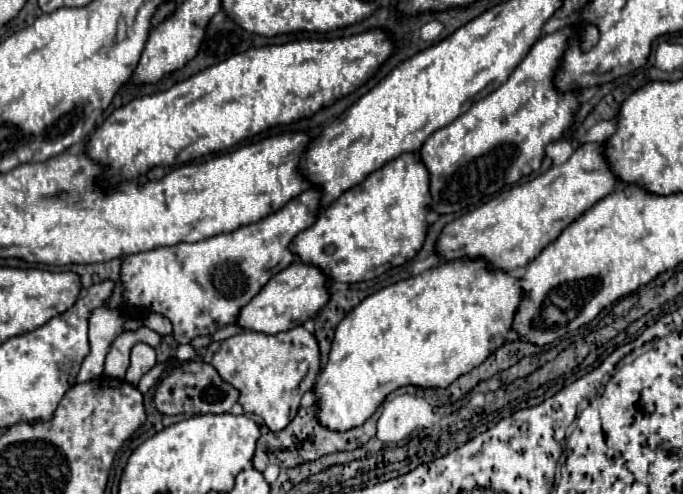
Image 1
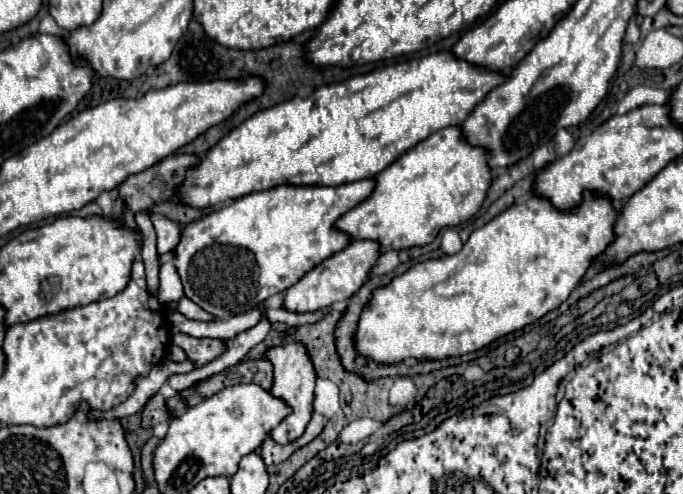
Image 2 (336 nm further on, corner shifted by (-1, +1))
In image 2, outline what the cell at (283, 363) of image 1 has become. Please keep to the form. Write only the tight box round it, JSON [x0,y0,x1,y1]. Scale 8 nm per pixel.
[264,341,316,443]

